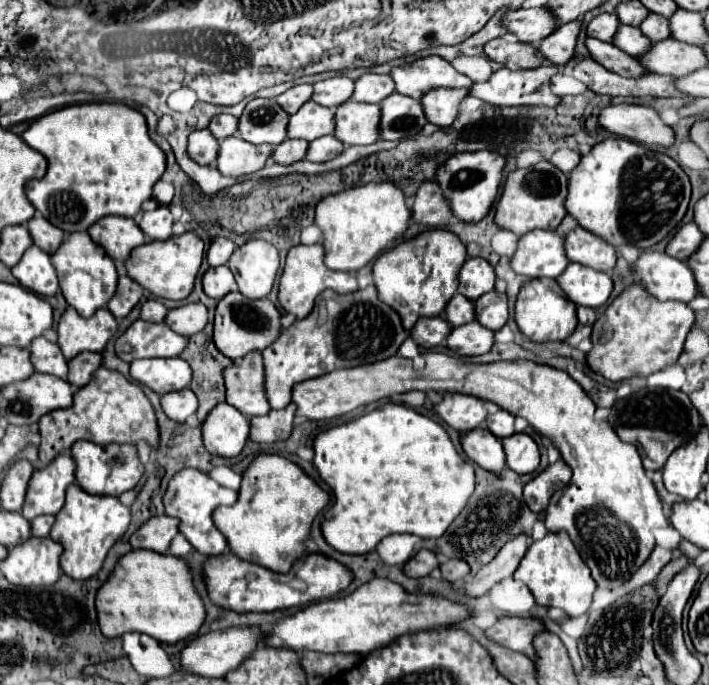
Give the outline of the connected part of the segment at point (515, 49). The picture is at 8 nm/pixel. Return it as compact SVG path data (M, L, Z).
M496 38L484 46L486 58L498 64L516 62L520 68L536 68L542 64L538 50L534 44L524 44L512 38Z

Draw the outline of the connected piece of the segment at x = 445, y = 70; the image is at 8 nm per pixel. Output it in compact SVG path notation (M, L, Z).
M424 56L410 64L394 66L390 70L390 78L396 84L396 92L420 98L432 88L470 88L472 80L458 70L454 70L444 58L440 56Z

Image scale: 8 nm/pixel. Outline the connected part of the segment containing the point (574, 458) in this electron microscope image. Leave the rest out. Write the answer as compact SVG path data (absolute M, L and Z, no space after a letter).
M424 354L424 368L414 368L414 362L408 358L392 356L388 360L380 360L374 364L364 364L358 368L346 368L346 370L334 370L330 374L304 380L294 386L292 390L292 402L298 406L296 414L306 416L310 420L326 420L334 416L342 416L346 412L356 410L358 406L366 406L370 402L376 402L380 398L388 398L392 394L402 394L410 390L436 390L436 392L462 392L472 394L482 400L490 400L498 404L502 410L522 416L528 420L528 424L544 438L548 438L558 452L562 454L562 460L572 468L572 480L566 488L562 488L558 494L552 496L548 508L546 508L546 528L550 532L564 530L574 546L578 548L582 560L586 558L586 566L592 572L592 578L596 580L598 588L620 588L626 580L636 574L636 570L646 562L646 558L652 554L656 546L654 530L666 528L668 520L662 512L662 502L658 498L658 492L652 484L652 480L646 476L640 454L634 444L620 440L614 434L614 428L606 420L598 420L594 416L596 404L588 398L588 394L582 390L582 386L572 380L566 372L556 370L552 366L536 364L532 360L512 360L512 362L494 362L494 364L472 364L463 358L452 354Z

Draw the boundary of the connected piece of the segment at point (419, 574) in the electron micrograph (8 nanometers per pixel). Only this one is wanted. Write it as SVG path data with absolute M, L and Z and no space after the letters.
M420 550L406 562L404 572L410 578L424 578L432 570L436 570L438 566L440 566L440 562L438 562L438 558L436 558L436 554L432 550Z

